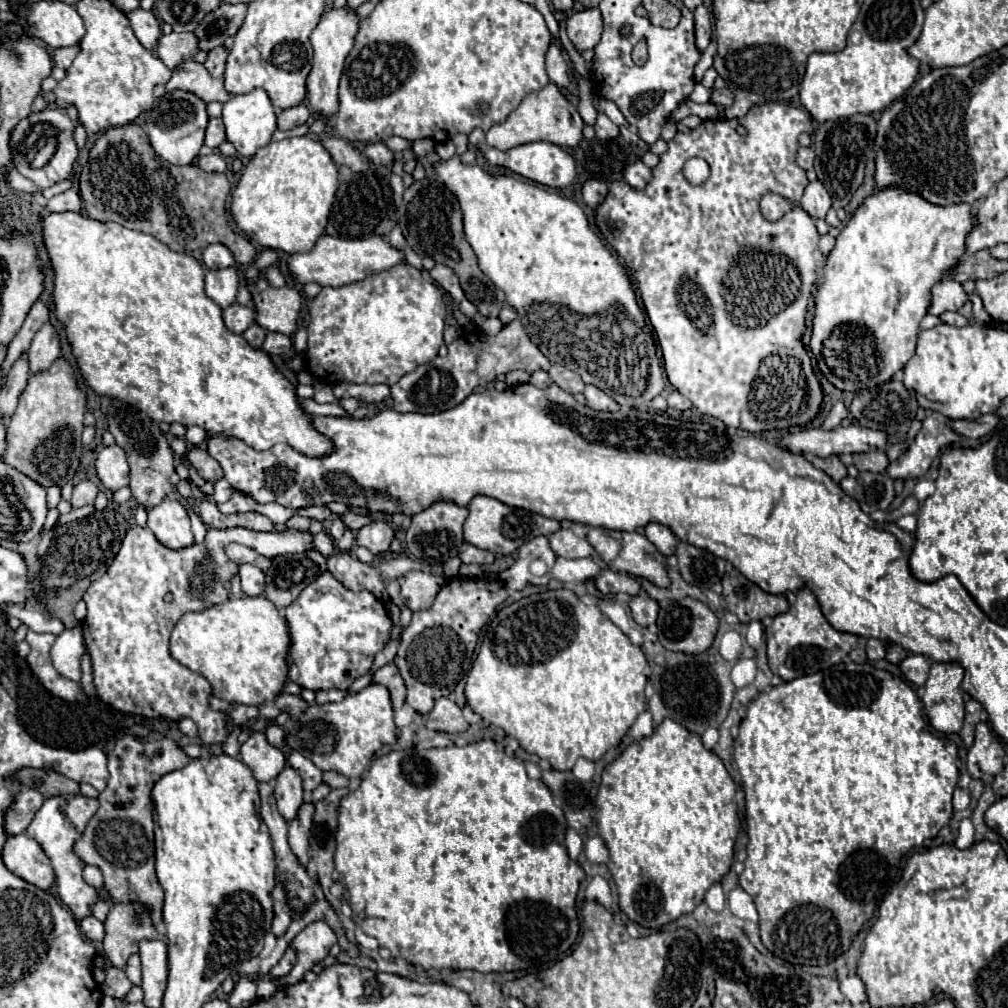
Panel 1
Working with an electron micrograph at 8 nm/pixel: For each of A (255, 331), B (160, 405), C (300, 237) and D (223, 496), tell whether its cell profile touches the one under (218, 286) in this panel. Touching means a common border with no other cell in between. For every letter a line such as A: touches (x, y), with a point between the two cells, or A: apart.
A: apart
B: touches (207, 294)
C: apart
D: apart

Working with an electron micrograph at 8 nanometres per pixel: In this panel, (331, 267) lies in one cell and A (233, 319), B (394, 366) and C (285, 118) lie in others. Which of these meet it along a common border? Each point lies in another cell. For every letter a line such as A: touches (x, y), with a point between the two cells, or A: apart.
A: apart
B: touches (363, 279)
C: apart

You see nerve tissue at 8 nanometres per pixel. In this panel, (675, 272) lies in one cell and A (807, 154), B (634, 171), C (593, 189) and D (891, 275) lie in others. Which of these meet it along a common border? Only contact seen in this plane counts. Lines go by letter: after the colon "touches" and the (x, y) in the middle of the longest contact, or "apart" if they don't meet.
A: touches (797, 162)
B: touches (638, 189)
C: touches (604, 199)
D: touches (819, 278)

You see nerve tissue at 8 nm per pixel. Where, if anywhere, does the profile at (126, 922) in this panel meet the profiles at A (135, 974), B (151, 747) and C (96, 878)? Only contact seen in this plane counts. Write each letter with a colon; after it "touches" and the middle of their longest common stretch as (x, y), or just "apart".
A: touches (129, 958)
B: touches (143, 903)
C: apart

